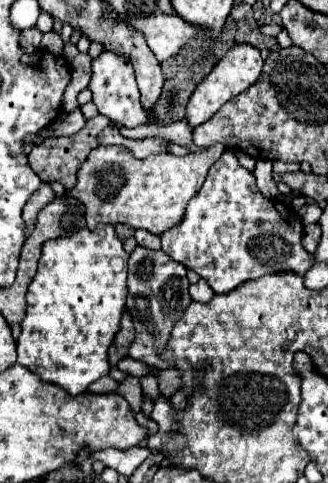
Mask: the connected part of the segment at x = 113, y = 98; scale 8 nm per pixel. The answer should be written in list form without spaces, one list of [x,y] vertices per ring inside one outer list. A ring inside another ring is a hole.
[[[103,52],[101,56],[97,56],[93,60],[93,74],[91,74],[89,90],[93,92],[93,104],[97,106],[99,114],[105,114],[115,124],[135,128],[135,126],[147,124],[151,118],[151,114],[141,108],[137,82],[133,78],[133,68],[123,56],[117,56],[113,52]]]

